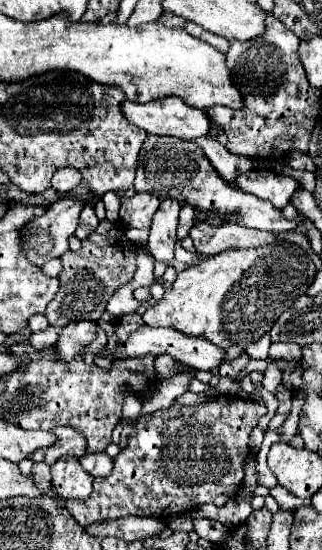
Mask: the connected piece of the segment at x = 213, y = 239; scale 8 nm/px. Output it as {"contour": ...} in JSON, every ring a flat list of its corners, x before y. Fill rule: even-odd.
{"contour":[[195,223,189,231,189,237,193,239,197,253,203,255,215,255,229,247,259,247,263,243,277,241,273,233,249,229,237,223,223,223,223,225]]}

